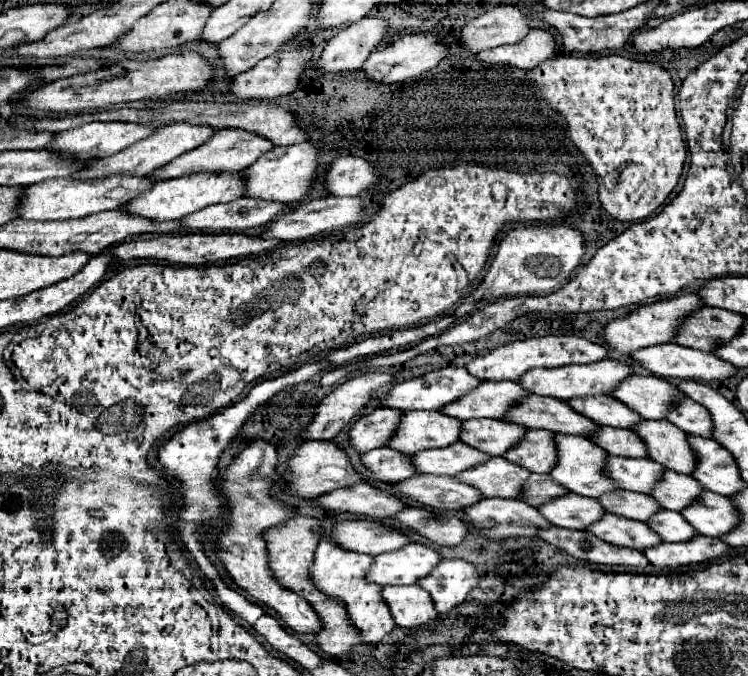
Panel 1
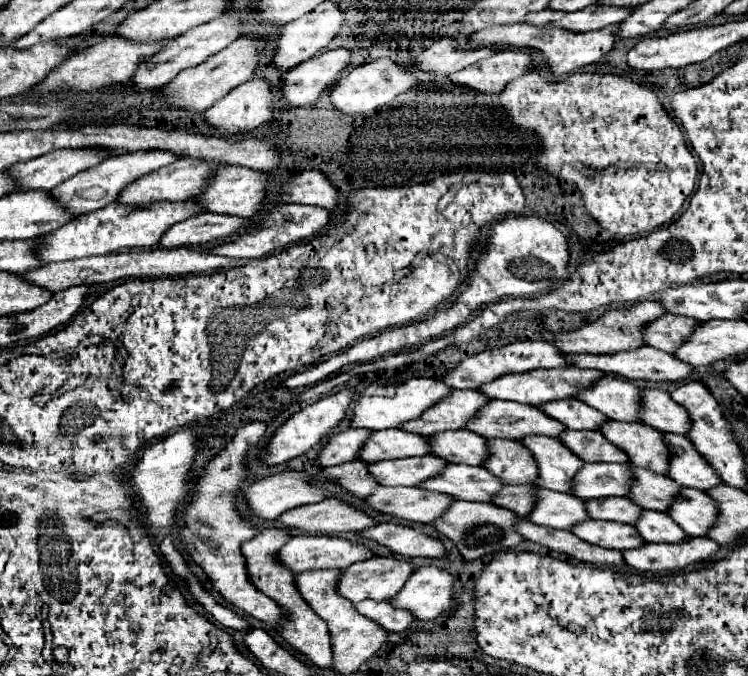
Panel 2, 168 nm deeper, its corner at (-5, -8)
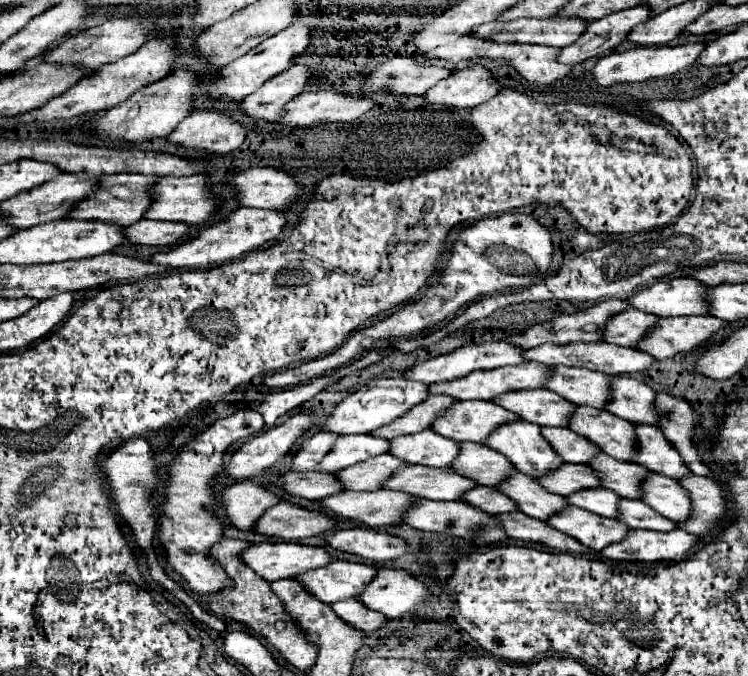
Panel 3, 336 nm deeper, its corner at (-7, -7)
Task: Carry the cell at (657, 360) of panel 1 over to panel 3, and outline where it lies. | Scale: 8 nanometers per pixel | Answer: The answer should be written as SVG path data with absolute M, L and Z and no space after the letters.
M570 342L570 344L542 344L536 348L530 348L524 352L524 358L530 362L540 362L546 366L580 366L588 370L596 370L608 376L630 376L632 372L646 370L654 358L650 354L640 354L640 350L624 348L624 346L612 346L606 342Z

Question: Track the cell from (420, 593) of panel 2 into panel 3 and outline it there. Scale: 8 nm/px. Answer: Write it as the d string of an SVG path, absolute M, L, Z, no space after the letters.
M380 568L376 576L366 584L364 594L358 594L356 600L366 608L384 614L386 618L398 618L422 606L428 596L428 586L408 572Z

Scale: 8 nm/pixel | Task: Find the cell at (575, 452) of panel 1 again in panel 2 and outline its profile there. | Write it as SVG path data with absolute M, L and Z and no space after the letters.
M526 437L522 443L534 453L540 469L540 477L536 485L542 485L544 489L572 493L574 477L576 473L586 465L578 455L574 455L568 447L564 447L558 439L552 437Z

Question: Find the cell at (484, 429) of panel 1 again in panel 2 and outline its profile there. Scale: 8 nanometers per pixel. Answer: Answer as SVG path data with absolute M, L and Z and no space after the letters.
M468 429L442 431L434 435L434 455L444 455L450 463L484 465L490 457L488 439Z

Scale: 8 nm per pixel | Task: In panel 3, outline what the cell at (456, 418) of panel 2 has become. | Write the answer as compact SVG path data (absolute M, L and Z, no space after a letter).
M438 394L438 396L428 396L424 402L416 404L412 410L408 410L404 416L396 418L390 424L380 426L378 430L372 432L372 436L376 438L384 438L384 440L392 440L400 434L416 434L420 430L428 430L432 424L432 418L436 418L436 414L444 412L448 404L452 404L454 400Z

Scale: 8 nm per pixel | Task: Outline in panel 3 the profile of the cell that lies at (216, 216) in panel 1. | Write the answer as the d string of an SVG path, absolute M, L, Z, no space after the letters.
M140 220L124 232L124 242L122 246L132 246L132 244L146 244L146 246L174 246L180 238L188 234L188 226L176 224L176 222L148 222Z

